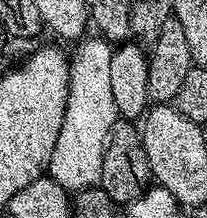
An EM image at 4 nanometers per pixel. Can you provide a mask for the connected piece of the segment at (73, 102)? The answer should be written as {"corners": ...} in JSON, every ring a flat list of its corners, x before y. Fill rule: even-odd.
{"corners":[[94,38,82,40,74,53,70,54,66,115,47,166,50,178,57,180,68,191,87,190,98,186,107,138,119,119,113,87,110,84,113,49,108,40]]}

